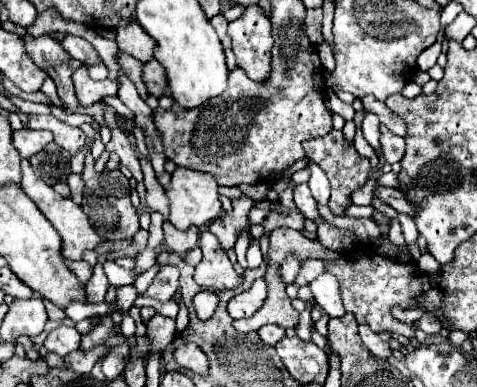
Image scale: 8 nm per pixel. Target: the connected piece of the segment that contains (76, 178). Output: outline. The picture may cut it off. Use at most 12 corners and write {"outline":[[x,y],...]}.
{"outline":[[70,175],[72,197],[80,199],[84,191],[82,175]]}

